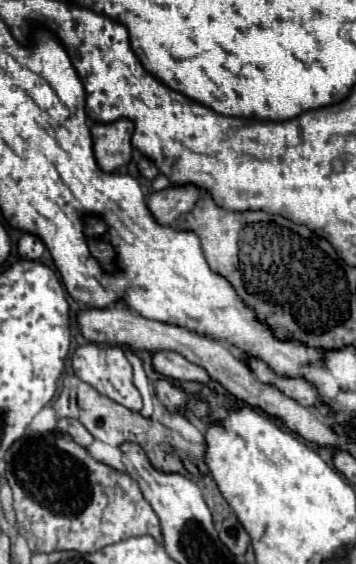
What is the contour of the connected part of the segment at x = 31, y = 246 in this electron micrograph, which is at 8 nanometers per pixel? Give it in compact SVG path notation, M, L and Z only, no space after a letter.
M22 234L20 240L18 240L18 246L16 246L18 254L22 258L28 258L28 260L38 260L44 252L44 244L40 238L32 236L32 234Z

